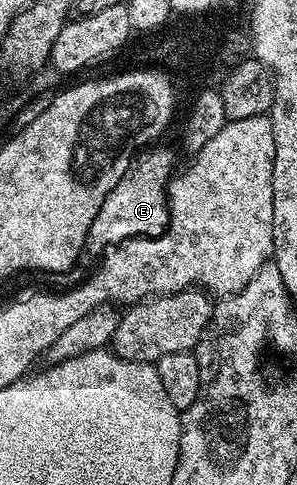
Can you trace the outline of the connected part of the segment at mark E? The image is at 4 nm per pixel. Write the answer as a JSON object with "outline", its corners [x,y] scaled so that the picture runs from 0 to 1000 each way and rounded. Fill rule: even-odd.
{"outline":[[[505,297],[441,330],[428,355],[414,355],[414,371],[374,388],[360,412],[347,412],[347,429],[333,429],[333,445],[300,472],[286,497],[286,515],[337,528],[401,499],[431,491],[532,491],[569,468],[569,371],[582,365],[596,342],[596,318],[569,301]]]}

